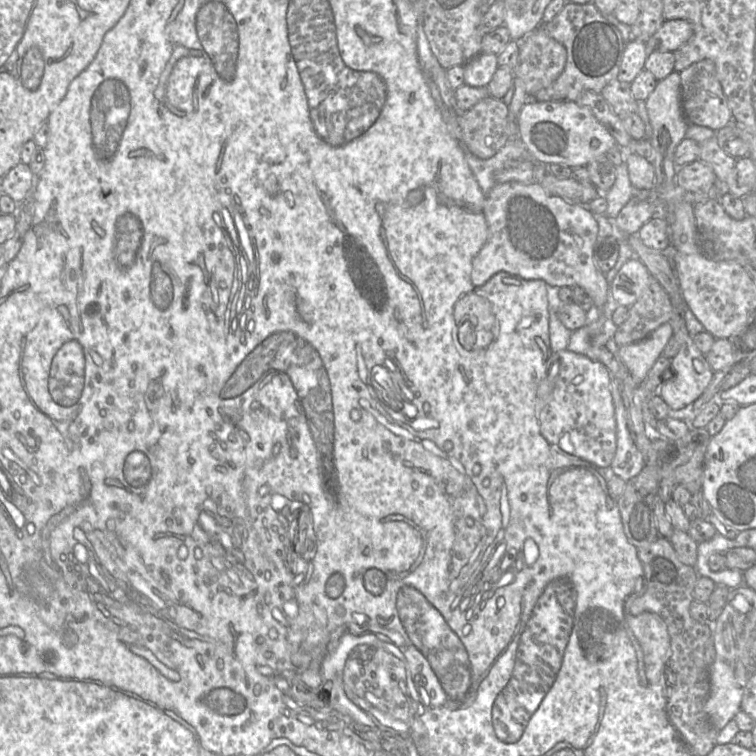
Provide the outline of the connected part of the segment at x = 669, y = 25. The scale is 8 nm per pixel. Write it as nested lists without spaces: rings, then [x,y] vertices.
[[[665,20],[646,43],[649,51],[675,52],[686,44],[692,35],[693,27],[687,20]]]

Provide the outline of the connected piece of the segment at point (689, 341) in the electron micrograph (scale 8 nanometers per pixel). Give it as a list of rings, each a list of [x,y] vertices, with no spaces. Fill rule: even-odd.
[[[673,307],[673,314],[670,320],[671,327],[673,329],[673,337],[678,341],[680,349],[677,355],[671,359],[671,369],[674,376],[662,384],[658,393],[669,406],[672,411],[683,411],[688,405],[691,405],[710,384],[714,371],[706,361],[706,356],[697,348],[691,336],[686,328],[684,319],[685,308]],[[699,359],[704,368],[701,371],[696,371],[693,366],[693,360]]]

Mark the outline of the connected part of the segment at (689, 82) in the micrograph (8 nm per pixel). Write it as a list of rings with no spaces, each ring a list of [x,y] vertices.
[[[709,59],[701,60],[679,73],[681,80],[681,106],[689,124],[718,131],[733,120],[732,111],[728,106],[727,98],[718,79],[713,61]]]

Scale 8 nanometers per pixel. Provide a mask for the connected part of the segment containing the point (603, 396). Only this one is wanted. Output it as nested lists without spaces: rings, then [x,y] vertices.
[[[567,349],[552,353],[546,375],[538,388],[536,417],[541,435],[553,447],[598,468],[609,468],[616,452],[616,419],[611,394],[611,373],[603,363]]]

